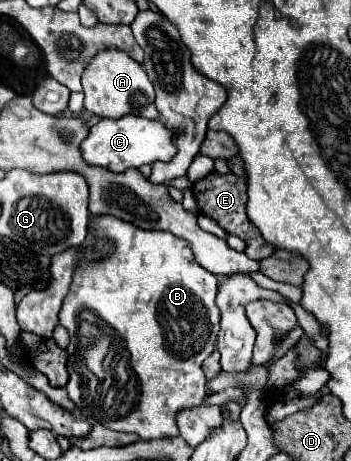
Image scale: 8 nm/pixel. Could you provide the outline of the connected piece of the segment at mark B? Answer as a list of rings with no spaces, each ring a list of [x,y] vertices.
[[[96,216],[96,218],[92,218],[92,226],[96,228],[96,238],[114,240],[116,250],[106,260],[94,262],[90,258],[84,258],[82,264],[76,268],[76,276],[72,278],[70,292],[64,298],[64,306],[60,310],[60,324],[70,334],[70,346],[68,346],[70,380],[66,384],[66,392],[68,392],[70,400],[80,408],[80,414],[86,420],[98,422],[98,424],[102,424],[110,430],[136,432],[142,440],[152,440],[152,438],[162,438],[162,436],[178,436],[178,428],[176,428],[176,422],[174,422],[176,412],[182,410],[182,408],[200,406],[200,402],[206,396],[206,390],[204,390],[206,376],[202,372],[202,362],[216,348],[216,336],[218,336],[218,330],[220,330],[220,308],[216,304],[218,278],[212,272],[204,270],[200,264],[196,264],[196,258],[192,256],[192,246],[188,244],[188,240],[180,240],[178,236],[172,236],[170,232],[140,230],[140,228],[136,228],[128,222],[122,222],[114,216]]]

